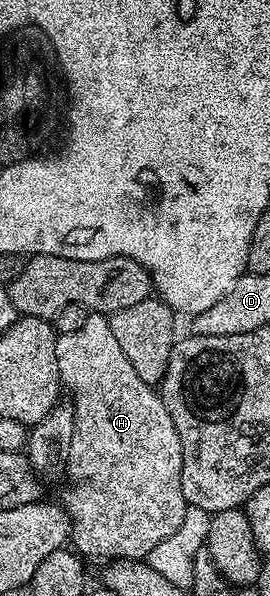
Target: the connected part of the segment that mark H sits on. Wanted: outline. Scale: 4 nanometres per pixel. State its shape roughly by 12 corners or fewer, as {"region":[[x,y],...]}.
{"region":[[110,319],[56,335],[80,557],[141,560],[189,507],[181,438]]}

